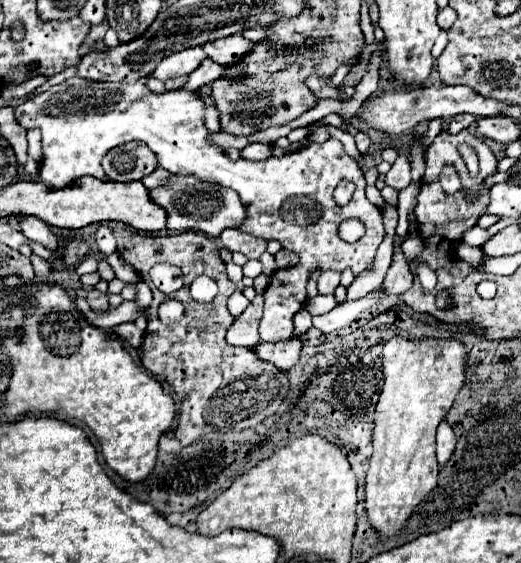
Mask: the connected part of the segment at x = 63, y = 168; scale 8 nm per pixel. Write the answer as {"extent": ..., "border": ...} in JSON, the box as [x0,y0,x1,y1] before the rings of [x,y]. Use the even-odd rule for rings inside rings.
{"extent":[16,76,384,340],"border":[[[74,76],[20,104],[16,118],[26,130],[42,130],[44,160],[38,178],[52,188],[64,188],[80,176],[104,180],[106,174],[100,166],[104,154],[118,144],[138,140],[156,154],[158,166],[164,170],[184,176],[204,176],[208,182],[236,190],[246,208],[246,220],[240,230],[264,240],[278,240],[284,250],[300,256],[300,262],[293,268],[278,269],[264,292],[260,340],[288,340],[294,334],[294,314],[300,312],[308,300],[306,284],[314,270],[342,272],[350,268],[354,276],[358,276],[372,266],[384,236],[382,214],[364,196],[364,174],[339,140],[329,138],[322,144],[312,143],[280,158],[270,156],[258,162],[246,158],[230,160],[224,150],[210,140],[204,112],[206,104],[196,90],[154,94],[144,82],[88,82]],[[342,180],[356,184],[354,198],[346,206],[338,206],[332,196]],[[354,216],[366,224],[366,234],[360,242],[346,244],[338,236],[338,226],[342,220]]]}

